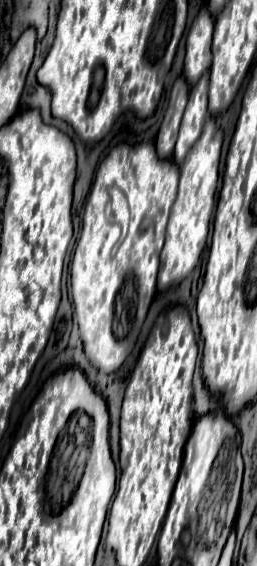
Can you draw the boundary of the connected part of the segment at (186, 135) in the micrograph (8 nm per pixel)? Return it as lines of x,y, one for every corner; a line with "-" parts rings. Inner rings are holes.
205,72
189,92
189,102
187,102
187,108
185,108
185,114
181,120
175,154
173,154
173,160
177,164
183,162
189,148
201,136
201,128
207,118
207,88
209,88
209,72

